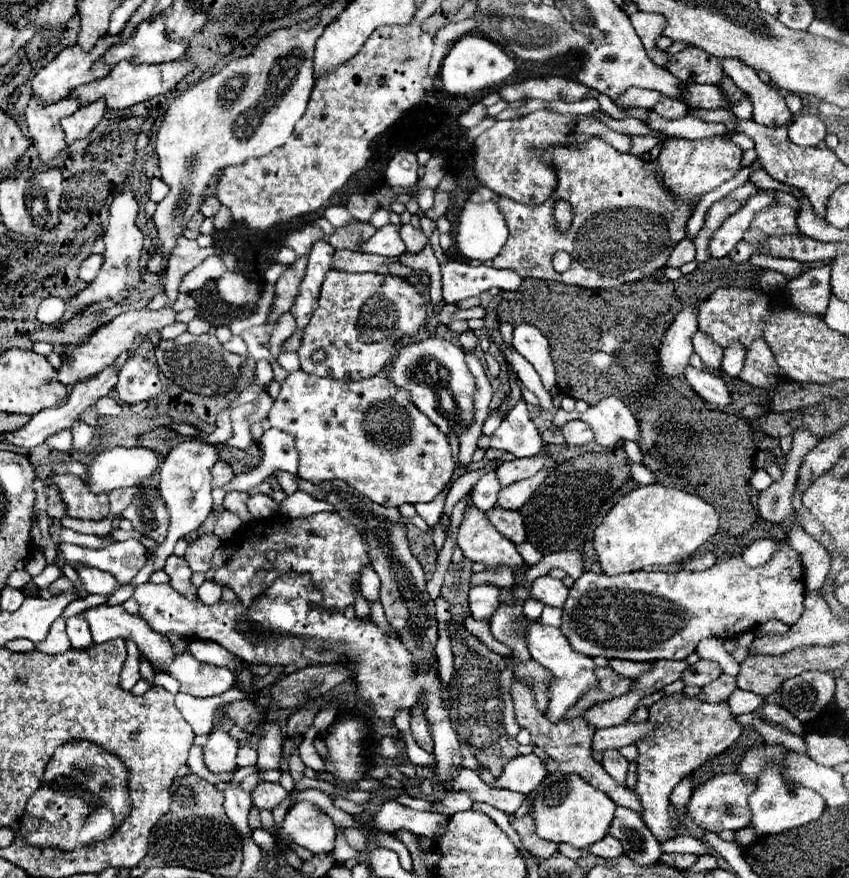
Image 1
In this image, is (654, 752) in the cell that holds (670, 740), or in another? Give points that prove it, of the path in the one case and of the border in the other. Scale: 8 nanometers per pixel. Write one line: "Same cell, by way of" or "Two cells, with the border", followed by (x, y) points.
Same cell, by way of (666, 752)

